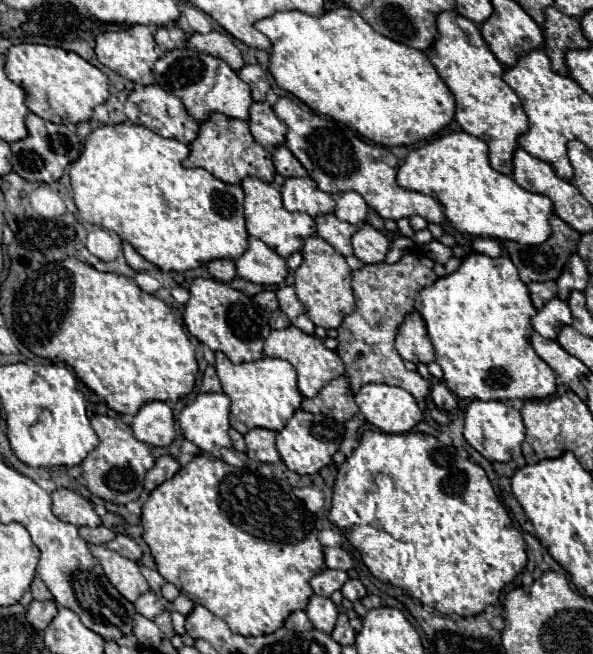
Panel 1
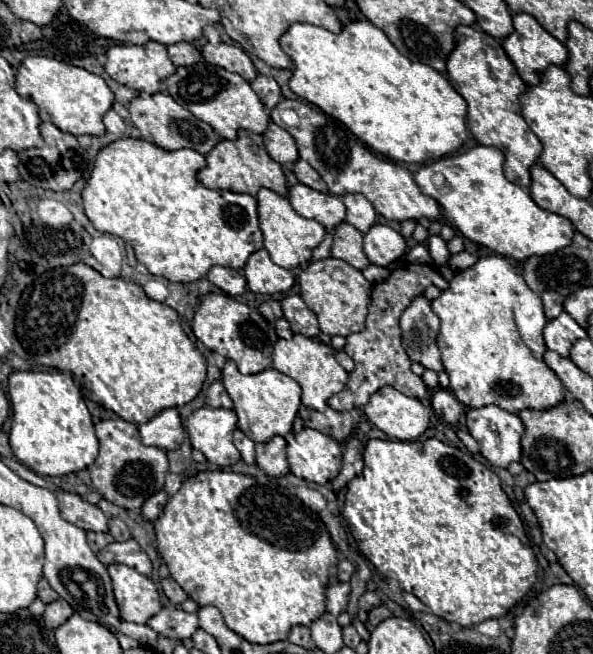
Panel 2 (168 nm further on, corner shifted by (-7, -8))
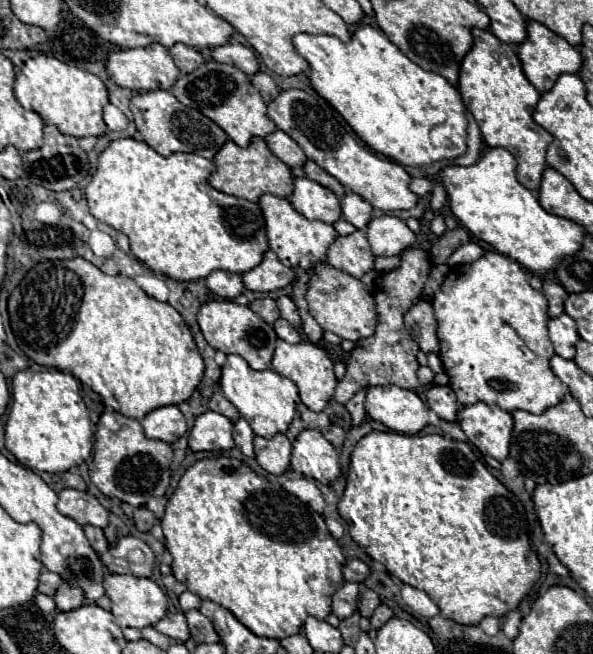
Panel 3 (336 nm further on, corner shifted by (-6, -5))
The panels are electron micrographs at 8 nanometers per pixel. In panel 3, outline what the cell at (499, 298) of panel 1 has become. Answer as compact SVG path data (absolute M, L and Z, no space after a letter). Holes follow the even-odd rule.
M486 251L474 263L452 267L434 295L432 305L438 321L438 355L450 379L450 387L462 405L484 401L496 403L504 411L522 409L540 415L560 403L568 393L568 387L550 369L554 347L548 339L548 301L540 291L530 287L528 273L514 259L498 251Z

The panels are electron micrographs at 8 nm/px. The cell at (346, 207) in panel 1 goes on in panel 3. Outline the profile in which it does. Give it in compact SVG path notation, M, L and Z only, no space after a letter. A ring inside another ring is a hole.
M346 193L342 197L342 219L358 229L366 229L372 219L372 205L356 193Z

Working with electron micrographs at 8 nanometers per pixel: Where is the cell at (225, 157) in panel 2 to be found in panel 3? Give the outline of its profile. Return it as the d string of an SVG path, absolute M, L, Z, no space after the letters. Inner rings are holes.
M260 137L252 139L252 143L246 149L238 147L234 141L226 141L226 145L216 153L214 163L216 163L216 171L210 175L208 183L226 195L234 195L234 197L242 197L258 203L260 195L264 193L284 197L284 199L288 199L292 193L290 167L284 165L278 157L274 157L272 151L266 147L264 139Z

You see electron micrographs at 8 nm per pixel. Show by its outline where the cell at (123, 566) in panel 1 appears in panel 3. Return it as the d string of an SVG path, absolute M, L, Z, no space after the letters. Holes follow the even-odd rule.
M108 575L104 579L106 597L112 601L112 615L120 627L156 625L168 607L168 597L152 579L134 575Z

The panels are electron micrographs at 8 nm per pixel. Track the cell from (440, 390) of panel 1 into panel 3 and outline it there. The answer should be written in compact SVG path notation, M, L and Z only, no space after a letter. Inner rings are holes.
M434 385L426 393L428 407L444 421L456 421L458 413L458 401L454 397L454 391L448 385Z

